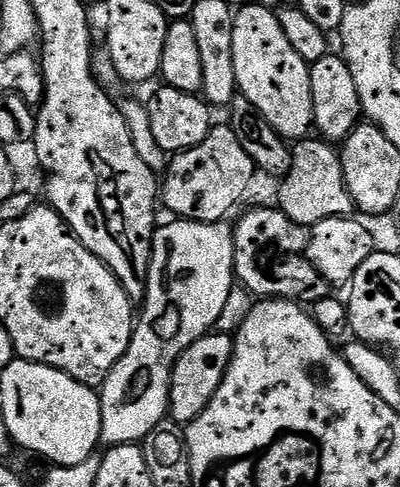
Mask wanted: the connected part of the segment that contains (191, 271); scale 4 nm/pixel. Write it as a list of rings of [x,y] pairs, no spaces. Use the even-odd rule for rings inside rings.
[[[169,221],[154,232],[146,295],[129,347],[100,388],[101,442],[108,447],[140,443],[167,416],[171,370],[184,349],[217,326],[236,283],[231,222]]]

